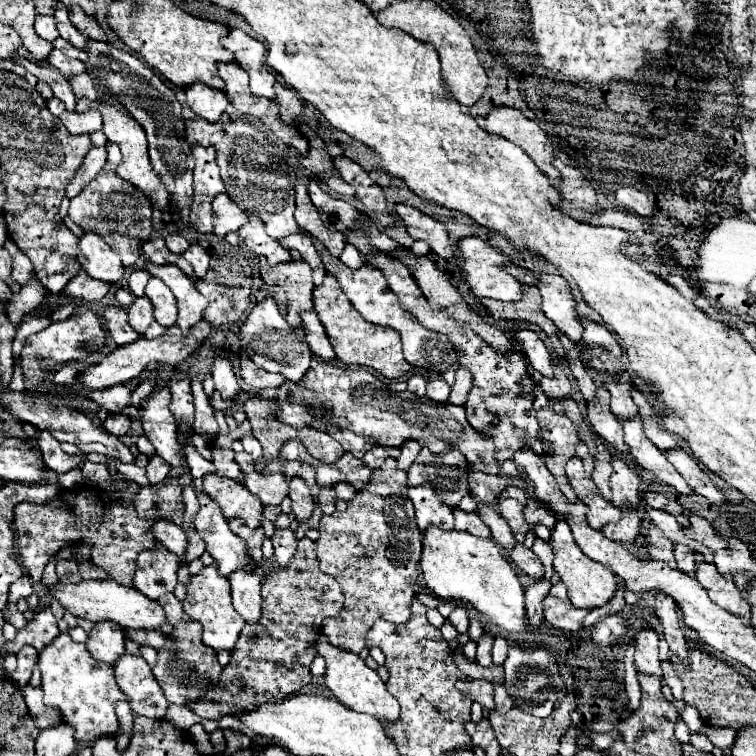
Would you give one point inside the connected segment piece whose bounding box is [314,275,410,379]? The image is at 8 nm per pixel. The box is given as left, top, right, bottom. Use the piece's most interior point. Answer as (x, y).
(356, 342)

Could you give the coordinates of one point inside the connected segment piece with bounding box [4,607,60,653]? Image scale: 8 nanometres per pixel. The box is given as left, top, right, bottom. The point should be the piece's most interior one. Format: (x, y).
(40, 631)

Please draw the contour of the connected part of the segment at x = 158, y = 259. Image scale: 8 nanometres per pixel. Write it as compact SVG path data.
M160 237L144 241L142 253L144 253L144 259L146 259L148 263L152 263L152 265L176 265L176 267L180 267L188 277L194 277L194 271L192 271L192 267L184 261L184 257L170 253L170 251L166 249L166 245L164 245L164 239L160 239Z

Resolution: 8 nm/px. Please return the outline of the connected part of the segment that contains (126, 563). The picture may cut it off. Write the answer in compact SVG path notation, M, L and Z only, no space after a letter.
M130 481L130 487L126 491L100 491L90 485L80 485L76 489L68 489L58 493L56 499L52 499L46 505L34 505L34 503L20 503L14 509L14 529L18 533L18 557L22 565L26 567L26 573L40 581L44 567L48 559L58 553L62 547L88 541L92 545L90 561L102 569L108 571L110 579L114 579L120 585L132 587L136 557L144 549L152 549L152 535L150 535L150 521L144 521L138 517L132 501L134 493L138 491L138 485Z

